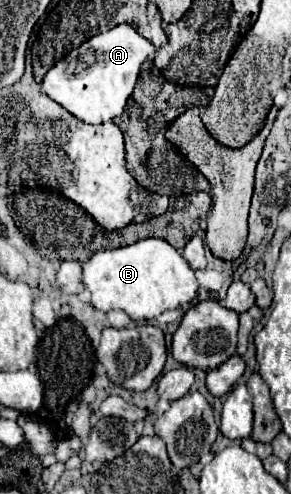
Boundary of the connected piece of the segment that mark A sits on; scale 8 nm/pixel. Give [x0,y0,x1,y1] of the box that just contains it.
[42,24,154,124]

